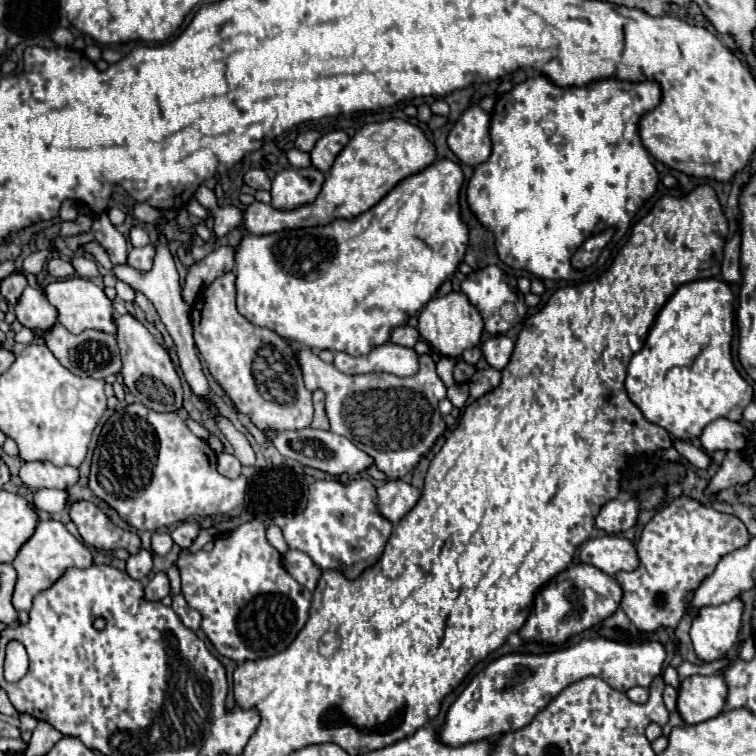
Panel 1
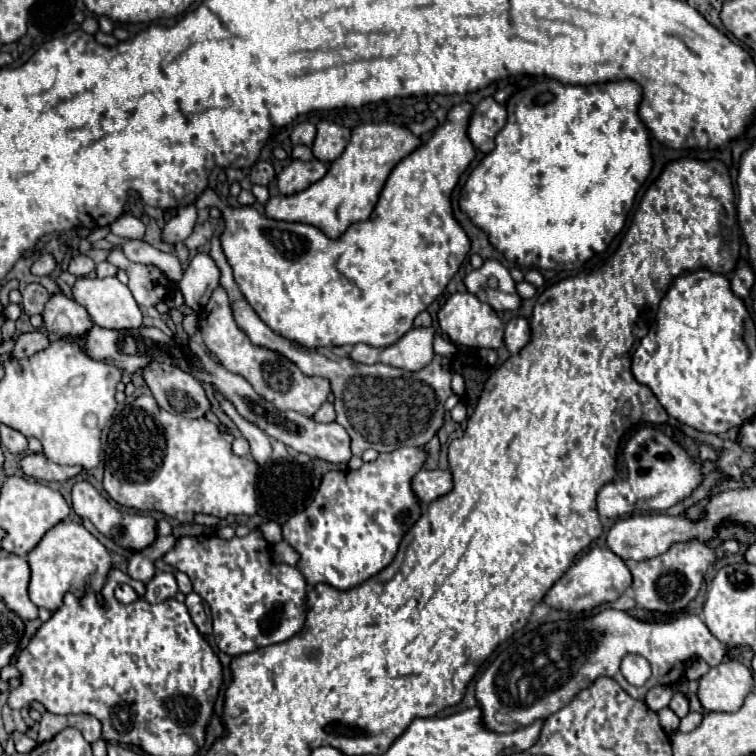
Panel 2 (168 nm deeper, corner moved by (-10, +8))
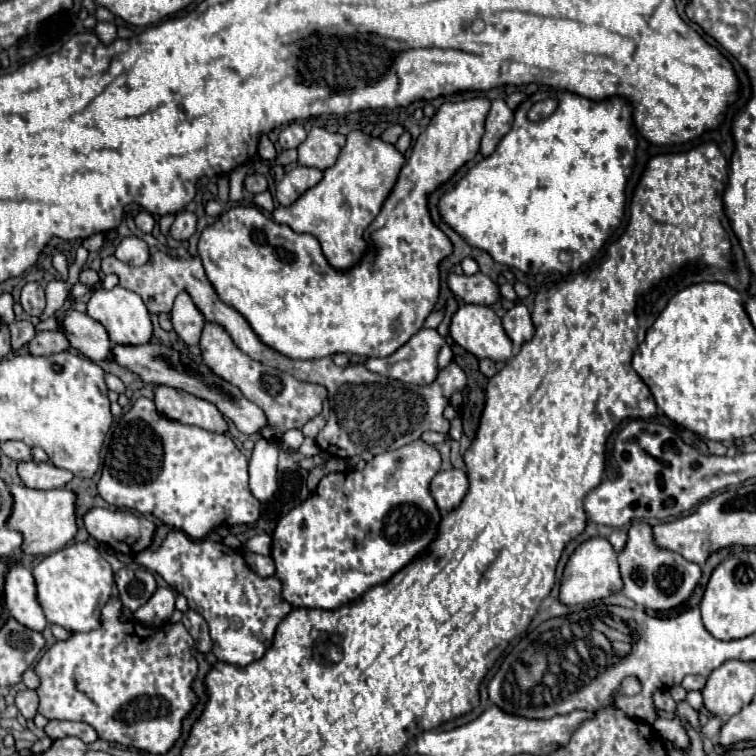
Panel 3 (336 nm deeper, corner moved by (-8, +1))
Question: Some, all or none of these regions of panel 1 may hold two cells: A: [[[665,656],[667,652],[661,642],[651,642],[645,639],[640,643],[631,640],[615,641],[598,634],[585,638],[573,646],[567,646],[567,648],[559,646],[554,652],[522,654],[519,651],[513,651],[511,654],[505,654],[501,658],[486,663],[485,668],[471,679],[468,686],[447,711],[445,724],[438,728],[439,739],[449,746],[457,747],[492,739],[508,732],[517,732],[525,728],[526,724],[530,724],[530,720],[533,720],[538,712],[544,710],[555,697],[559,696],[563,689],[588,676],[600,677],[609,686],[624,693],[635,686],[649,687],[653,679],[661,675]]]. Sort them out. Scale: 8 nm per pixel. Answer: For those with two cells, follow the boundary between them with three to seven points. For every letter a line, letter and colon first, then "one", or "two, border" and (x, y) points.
A: one

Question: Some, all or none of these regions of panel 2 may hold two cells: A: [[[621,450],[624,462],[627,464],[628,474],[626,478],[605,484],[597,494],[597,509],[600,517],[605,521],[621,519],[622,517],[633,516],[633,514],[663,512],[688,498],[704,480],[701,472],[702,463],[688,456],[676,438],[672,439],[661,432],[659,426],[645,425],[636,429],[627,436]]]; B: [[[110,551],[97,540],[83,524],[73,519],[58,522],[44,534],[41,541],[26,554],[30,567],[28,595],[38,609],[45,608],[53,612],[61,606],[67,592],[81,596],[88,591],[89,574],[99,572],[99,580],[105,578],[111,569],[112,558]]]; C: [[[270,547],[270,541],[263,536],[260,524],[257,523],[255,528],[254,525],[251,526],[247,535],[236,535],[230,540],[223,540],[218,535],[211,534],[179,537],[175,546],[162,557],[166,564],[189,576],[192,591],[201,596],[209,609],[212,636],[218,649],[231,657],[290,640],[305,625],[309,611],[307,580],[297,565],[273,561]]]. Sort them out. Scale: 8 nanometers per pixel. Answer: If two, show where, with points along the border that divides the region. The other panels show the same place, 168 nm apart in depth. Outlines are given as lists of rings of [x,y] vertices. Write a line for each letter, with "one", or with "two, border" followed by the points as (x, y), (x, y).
A: one
B: one
C: one

